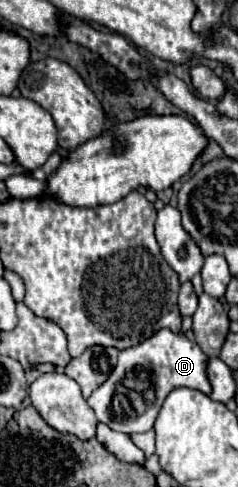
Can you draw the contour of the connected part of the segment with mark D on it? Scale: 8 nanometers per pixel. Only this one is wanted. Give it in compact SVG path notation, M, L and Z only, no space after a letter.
M161 329L147 341L119 351L117 367L113 369L109 379L97 391L93 391L87 403L95 411L97 419L111 429L121 433L145 433L153 429L155 417L165 397L173 389L191 387L205 395L211 393L207 379L207 361L209 357L195 341L187 339L185 333Z

